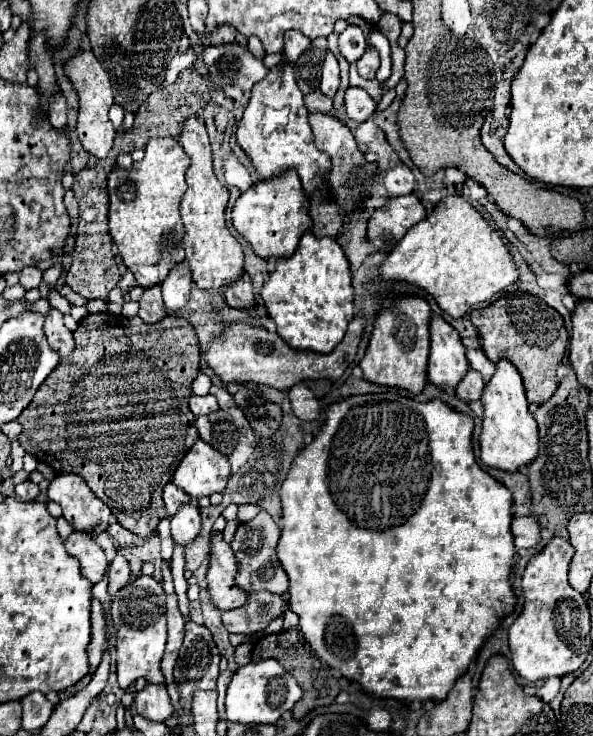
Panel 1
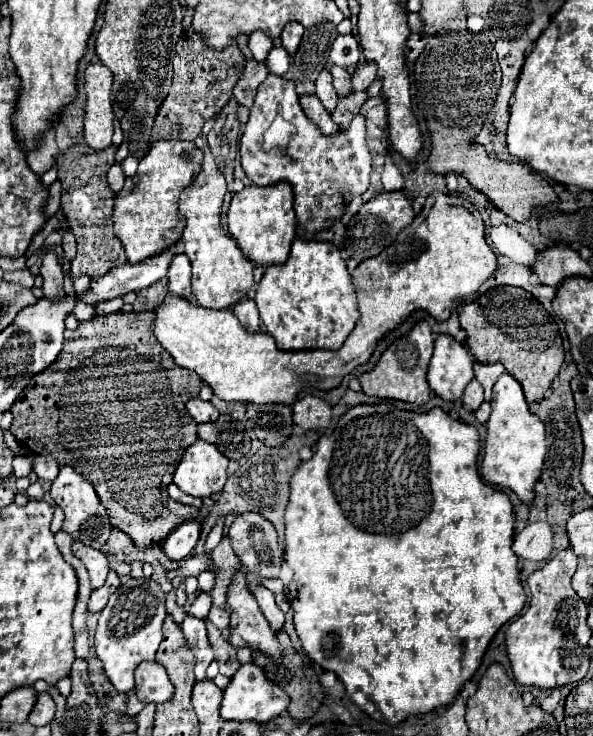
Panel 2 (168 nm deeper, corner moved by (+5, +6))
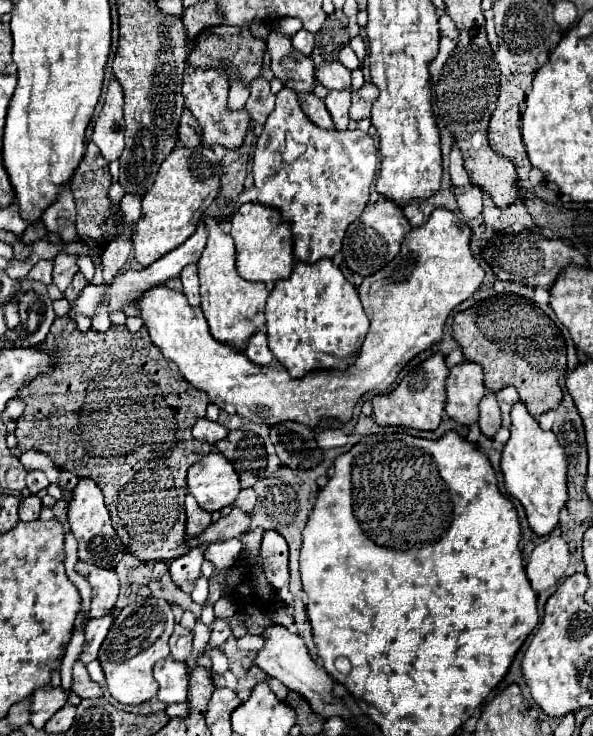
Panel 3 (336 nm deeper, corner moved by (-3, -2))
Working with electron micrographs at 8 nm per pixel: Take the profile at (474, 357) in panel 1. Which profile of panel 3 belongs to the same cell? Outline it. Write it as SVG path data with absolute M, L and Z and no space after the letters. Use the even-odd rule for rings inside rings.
M503 388L499 392L495 392L495 398L499 402L499 408L501 408L501 414L503 414L503 426L511 428L511 408L515 402L519 402L519 396L517 396L517 390L515 388Z

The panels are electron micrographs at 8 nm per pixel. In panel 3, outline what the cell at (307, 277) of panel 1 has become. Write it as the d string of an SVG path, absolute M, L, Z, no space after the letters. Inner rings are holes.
M327 258L317 260L313 266L297 262L287 280L275 282L265 306L265 316L269 350L293 378L301 378L313 370L351 368L369 330L369 320L357 290Z

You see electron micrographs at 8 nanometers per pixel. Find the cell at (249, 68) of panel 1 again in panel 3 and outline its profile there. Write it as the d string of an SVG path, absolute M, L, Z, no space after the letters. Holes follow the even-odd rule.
M259 76L251 82L251 96L249 96L245 108L249 110L251 118L259 124L265 124L271 110L275 108L275 96L271 94L269 82L263 76Z

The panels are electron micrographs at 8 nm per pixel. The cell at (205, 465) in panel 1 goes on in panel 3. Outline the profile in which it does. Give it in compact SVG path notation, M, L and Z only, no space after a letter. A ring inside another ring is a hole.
M211 452L189 468L187 490L203 510L217 512L235 504L241 484L231 462L223 454Z

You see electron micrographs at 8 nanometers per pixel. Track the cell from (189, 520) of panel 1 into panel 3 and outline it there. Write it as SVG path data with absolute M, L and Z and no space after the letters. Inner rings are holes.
M191 548L187 554L183 554L171 562L169 574L171 574L173 582L181 588L183 582L195 582L199 578L201 564L203 564L203 550Z

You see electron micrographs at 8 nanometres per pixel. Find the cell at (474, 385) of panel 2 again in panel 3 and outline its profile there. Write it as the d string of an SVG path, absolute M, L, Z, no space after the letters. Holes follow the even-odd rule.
M487 394L481 404L479 404L479 410L481 410L481 416L479 416L479 426L481 426L481 432L487 436L487 438L493 438L497 434L497 430L501 428L501 412L499 412L499 406L497 406L497 400L493 394Z

